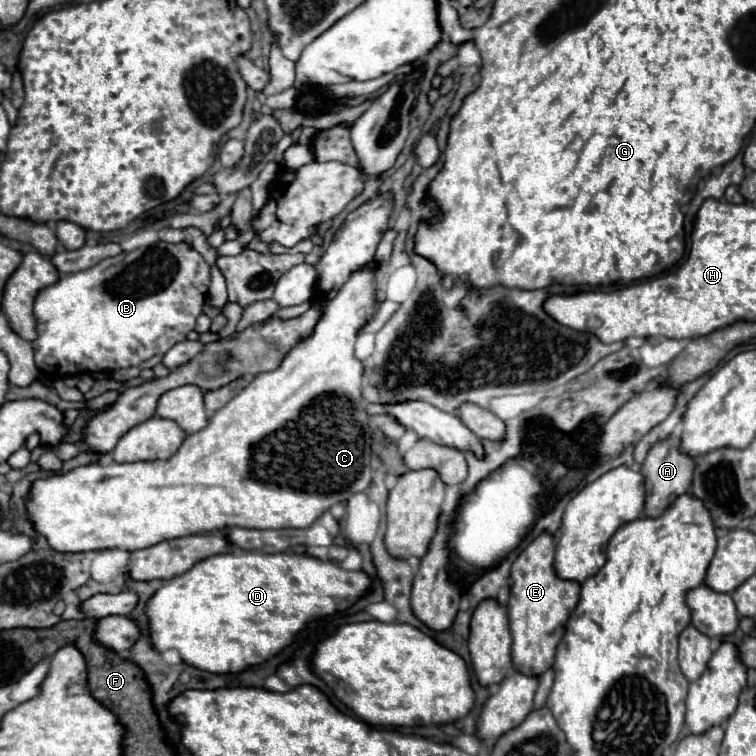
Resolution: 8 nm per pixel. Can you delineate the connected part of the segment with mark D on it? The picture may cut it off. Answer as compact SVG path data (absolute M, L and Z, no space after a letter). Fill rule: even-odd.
M235 548L229 554L217 554L197 562L189 572L169 580L155 592L147 604L151 642L159 652L175 648L185 664L197 666L199 670L209 670L213 674L239 674L263 664L267 658L287 648L311 620L347 610L369 592L369 574L363 570L343 570L333 560L319 560L307 552L263 554L259 550Z

